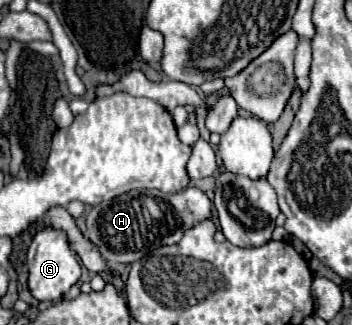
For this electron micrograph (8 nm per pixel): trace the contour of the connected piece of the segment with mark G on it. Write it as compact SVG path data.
M46 225L46 229L42 229L40 233L36 233L36 237L32 239L30 247L28 247L28 285L30 285L30 293L38 299L38 301L48 301L48 299L60 299L64 293L68 293L68 289L80 279L82 275L82 267L76 259L76 253L70 247L70 241L66 237L64 231L54 229L52 225Z

